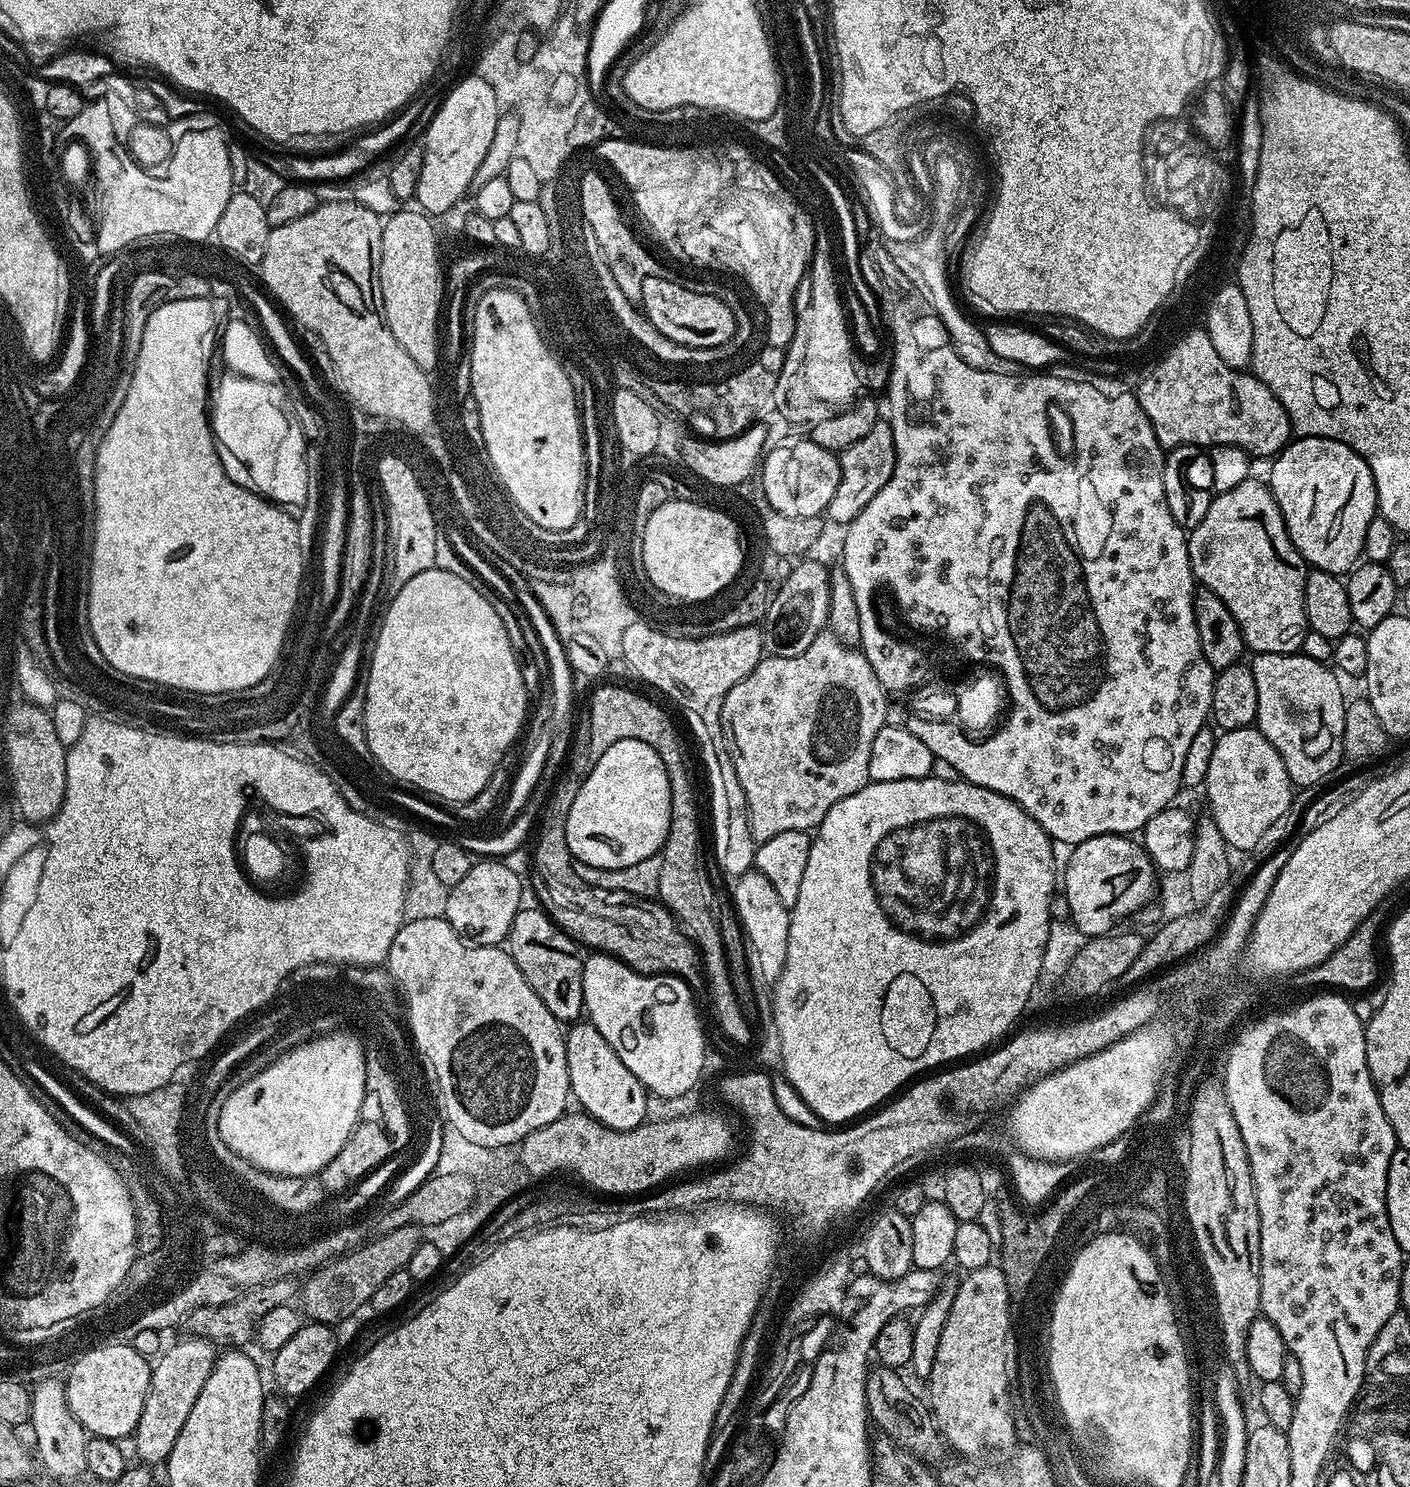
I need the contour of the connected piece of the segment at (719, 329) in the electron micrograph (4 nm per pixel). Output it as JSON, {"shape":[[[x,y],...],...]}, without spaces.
{"shape":[[[667,275],[646,278],[646,282],[642,282],[642,294],[638,300],[648,320],[662,335],[688,348],[722,347],[738,329],[736,316],[726,301],[708,292],[695,292]]]}

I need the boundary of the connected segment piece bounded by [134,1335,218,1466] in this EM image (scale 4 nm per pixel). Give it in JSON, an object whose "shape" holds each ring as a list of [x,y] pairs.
{"shape":[[[189,1335],[187,1339],[169,1348],[167,1345],[151,1365],[150,1386],[142,1406],[142,1418],[138,1418],[134,1433],[138,1457],[148,1466],[163,1465],[167,1461],[178,1434],[182,1434],[182,1426],[186,1426],[186,1418],[190,1418],[194,1402],[198,1402],[198,1394],[202,1394],[202,1386],[206,1386],[206,1378],[210,1378],[210,1370],[216,1364],[217,1345],[203,1336]]]}

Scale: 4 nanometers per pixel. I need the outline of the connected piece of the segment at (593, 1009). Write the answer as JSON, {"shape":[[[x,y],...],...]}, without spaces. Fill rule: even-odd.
{"shape":[[[593,951],[591,954],[584,956],[582,994],[584,995],[584,1010],[587,1019],[598,1030],[598,1034],[602,1034],[602,1038],[606,1038],[606,1042],[610,1042],[614,1054],[618,1054],[618,1058],[622,1058],[622,1066],[626,1066],[626,1070],[630,1070],[630,1074],[634,1074],[634,1078],[638,1078],[638,1082],[642,1082],[642,1086],[647,1088],[653,1097],[665,1096],[666,1099],[672,1100],[675,1096],[684,1096],[704,1076],[704,1054],[706,1051],[704,1028],[700,1025],[700,1016],[696,1013],[696,1004],[692,1001],[692,992],[693,989],[685,984],[679,976],[636,972],[628,967],[627,964],[623,964],[623,962],[616,959],[616,957],[608,955],[607,952]]]}

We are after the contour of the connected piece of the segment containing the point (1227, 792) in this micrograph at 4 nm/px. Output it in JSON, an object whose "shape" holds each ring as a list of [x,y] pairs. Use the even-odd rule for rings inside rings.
{"shape":[[[1255,726],[1217,735],[1202,792],[1208,795],[1207,811],[1232,850],[1254,847],[1294,804],[1294,785],[1278,750]]]}

